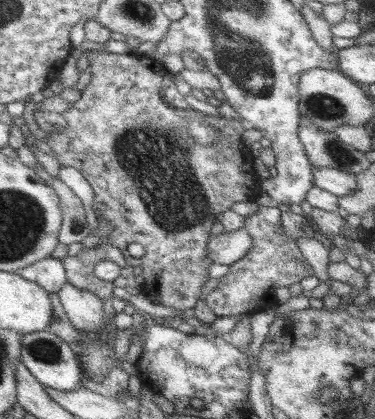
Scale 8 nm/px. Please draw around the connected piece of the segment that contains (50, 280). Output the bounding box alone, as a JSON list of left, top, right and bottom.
[16,256,66,295]

